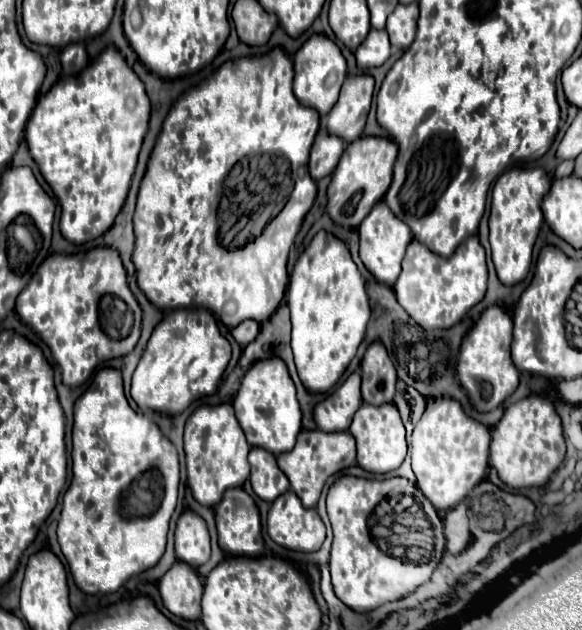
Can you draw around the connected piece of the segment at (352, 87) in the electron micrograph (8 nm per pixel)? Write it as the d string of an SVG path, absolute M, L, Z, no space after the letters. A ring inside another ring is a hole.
M349 75L341 87L339 101L327 115L327 131L351 143L363 135L371 109L375 81L371 75Z

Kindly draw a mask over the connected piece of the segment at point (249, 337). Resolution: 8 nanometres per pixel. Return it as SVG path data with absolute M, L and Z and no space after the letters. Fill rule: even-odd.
M243 321L241 325L237 325L233 331L231 331L231 335L233 335L233 339L241 345L241 347L245 347L245 345L249 345L255 337L257 337L257 333L259 333L259 323L257 321Z

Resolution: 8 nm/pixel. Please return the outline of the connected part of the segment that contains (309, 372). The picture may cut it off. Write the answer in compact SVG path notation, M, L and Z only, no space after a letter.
M319 231L311 239L291 273L287 305L291 309L291 347L299 379L309 393L325 393L341 379L355 357L371 317L365 279L341 239L327 231Z

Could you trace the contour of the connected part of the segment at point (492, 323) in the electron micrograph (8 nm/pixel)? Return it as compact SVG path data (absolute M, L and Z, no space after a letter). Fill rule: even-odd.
M493 305L483 311L479 321L463 339L459 361L457 361L457 379L467 391L471 405L479 413L487 413L499 407L519 385L519 371L513 365L509 351L511 331L513 331L511 317L501 307Z

